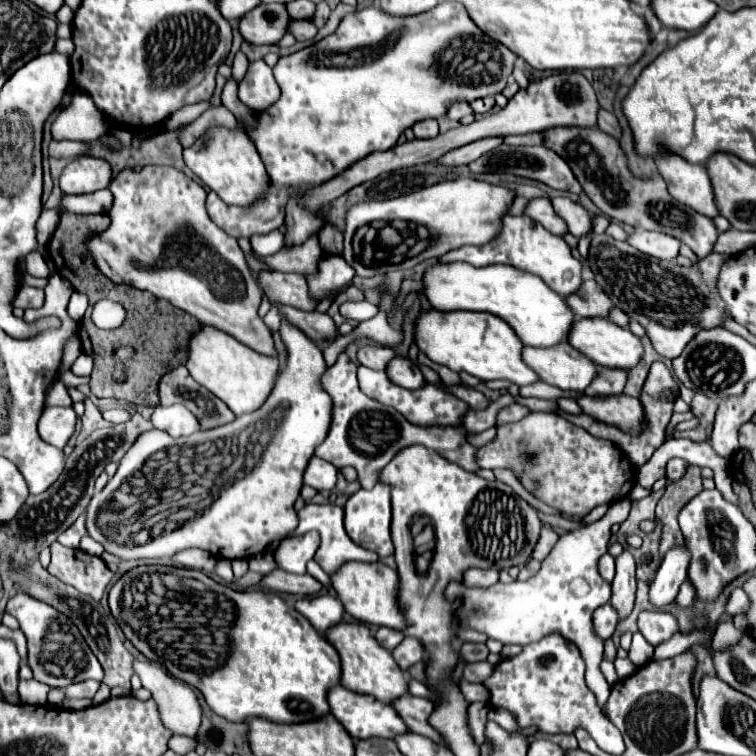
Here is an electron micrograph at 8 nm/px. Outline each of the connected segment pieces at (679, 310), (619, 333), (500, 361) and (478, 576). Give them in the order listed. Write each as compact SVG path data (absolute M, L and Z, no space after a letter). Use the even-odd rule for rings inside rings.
M593 236L589 248L589 268L593 270L597 284L617 308L647 330L653 348L665 358L681 356L683 348L697 336L697 332L723 326L723 320L731 318L727 304L717 292L721 266L729 258L729 254L713 252L703 258L701 264L685 268L673 260L665 262L645 256L627 242L617 242L609 236Z
M577 320L577 324L573 324L573 336L569 338L569 344L573 344L573 348L579 352L585 352L585 356L589 356L597 366L605 368L629 372L643 360L641 340L631 330L621 328L611 320Z
M429 310L417 318L417 346L433 362L455 372L467 372L479 380L509 380L517 386L539 382L539 374L523 362L523 342L515 330L495 314L487 312L437 312Z
M469 568L465 572L465 582L469 586L479 586L487 588L487 584L497 584L499 582L499 572L497 570L481 570L481 568Z

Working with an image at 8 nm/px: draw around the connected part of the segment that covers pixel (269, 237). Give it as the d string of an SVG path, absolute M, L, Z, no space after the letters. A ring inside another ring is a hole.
M273 230L265 236L251 236L253 252L259 256L271 256L283 248L283 234L279 230Z

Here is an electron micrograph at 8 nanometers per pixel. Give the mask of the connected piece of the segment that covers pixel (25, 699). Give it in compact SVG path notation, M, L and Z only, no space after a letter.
M35 678L31 680L19 680L19 698L23 704L41 704L41 706L47 706L47 692L49 692L49 686L37 682Z

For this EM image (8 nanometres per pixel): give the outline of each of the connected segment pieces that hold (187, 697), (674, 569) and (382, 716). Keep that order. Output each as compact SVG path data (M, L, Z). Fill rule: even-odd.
M135 660L135 662L133 662L133 670L135 670L135 674L141 678L143 688L147 688L147 690L153 694L153 700L157 702L157 708L159 708L159 714L161 714L163 724L165 724L173 734L187 736L187 738L193 738L193 740L195 740L195 738L197 738L197 732L199 732L199 726L201 726L201 718L203 718L197 692L195 692L189 684L185 684L183 680L173 678L173 676L169 674L169 670L167 670L163 664L159 664L159 662Z
M685 546L673 548L673 552L669 552L669 556L663 558L655 578L649 584L649 602L655 608L663 608L675 600L679 586L685 582L687 566L689 552L685 552Z
M343 686L333 688L333 694L329 694L329 706L333 708L333 716L343 724L343 728L355 740L367 740L373 736L395 740L395 736L409 732L407 724L401 720L401 716L393 710L391 704L381 704L379 700L373 700L371 696L357 696L357 692L349 692Z

